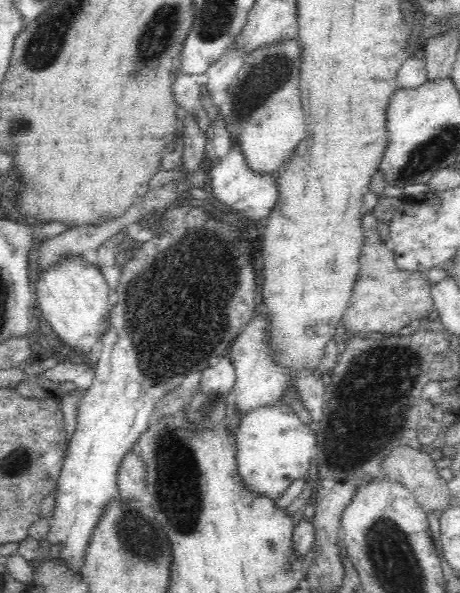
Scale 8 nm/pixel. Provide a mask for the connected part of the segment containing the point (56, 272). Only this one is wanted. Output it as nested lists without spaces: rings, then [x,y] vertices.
[[[65,256],[49,272],[45,274],[38,272],[38,275],[35,303],[40,307],[43,318],[61,344],[77,354],[89,356],[96,344],[110,330],[110,310],[114,296],[102,270],[80,256],[77,258]]]

